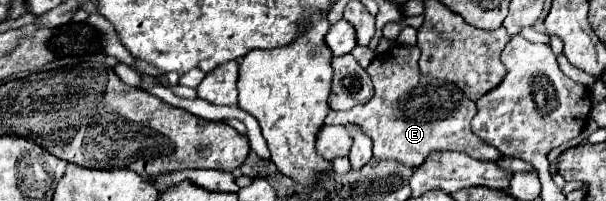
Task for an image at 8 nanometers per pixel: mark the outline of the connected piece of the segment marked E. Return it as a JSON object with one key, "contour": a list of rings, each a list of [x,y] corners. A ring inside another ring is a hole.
{"contour":[[[394,44],[386,54],[378,54],[372,64],[368,66],[368,74],[374,84],[374,96],[366,104],[354,106],[346,112],[338,112],[330,108],[330,114],[326,114],[326,124],[358,124],[364,128],[364,132],[372,138],[374,144],[374,158],[378,160],[396,160],[402,162],[404,166],[420,166],[428,152],[432,150],[456,150],[456,152],[466,152],[474,156],[482,156],[484,160],[498,160],[500,154],[492,146],[486,146],[478,136],[472,134],[470,130],[470,120],[476,114],[476,104],[464,96],[462,90],[458,90],[454,84],[438,78],[428,78],[418,72],[418,58],[420,50],[418,46],[402,46]]]}

